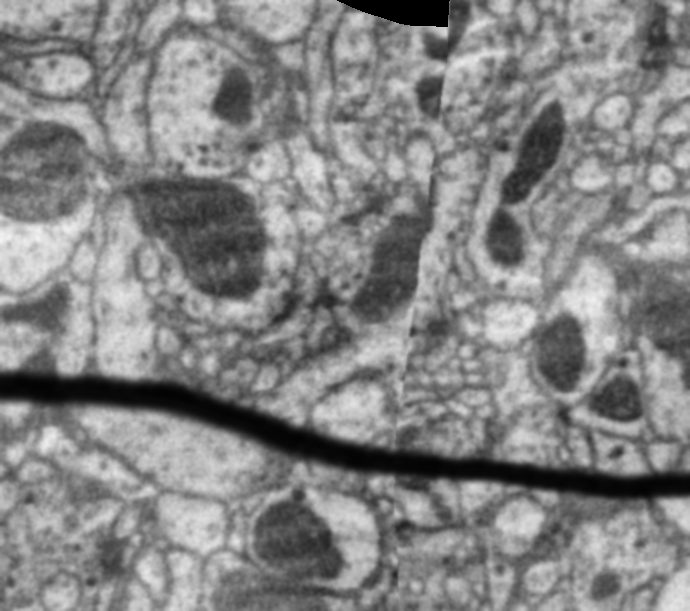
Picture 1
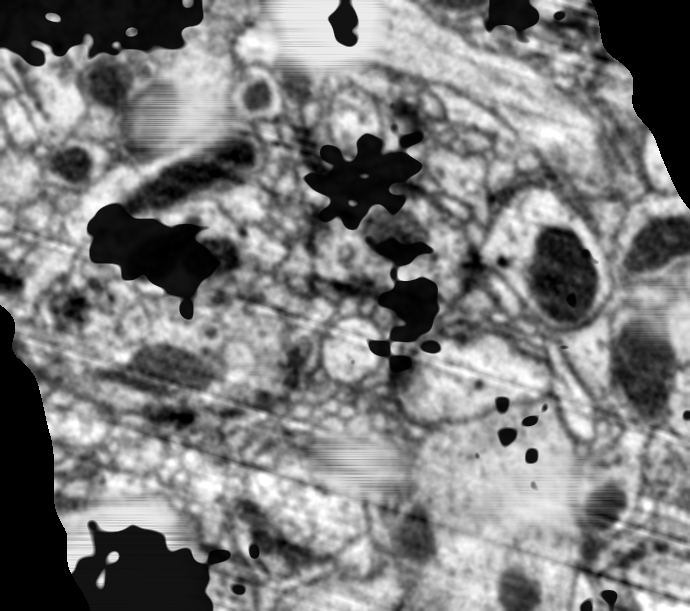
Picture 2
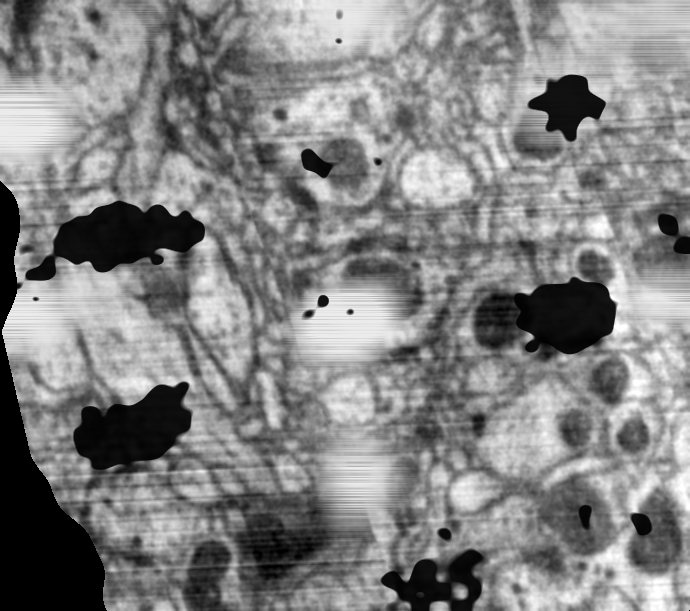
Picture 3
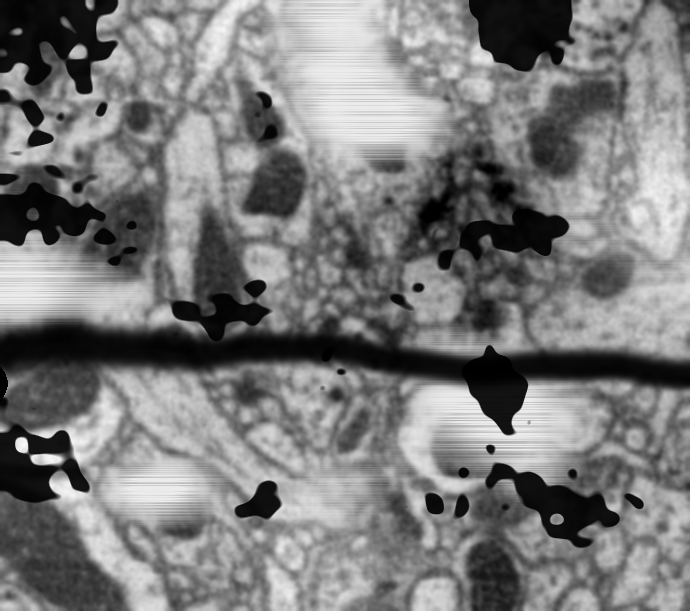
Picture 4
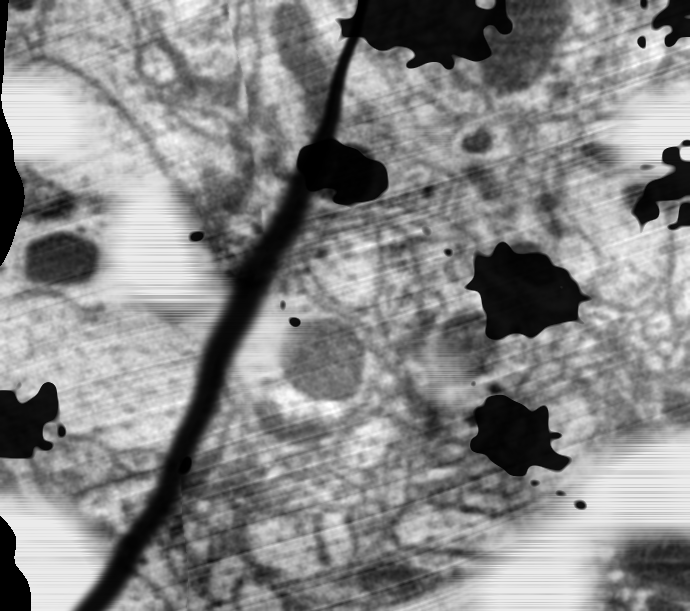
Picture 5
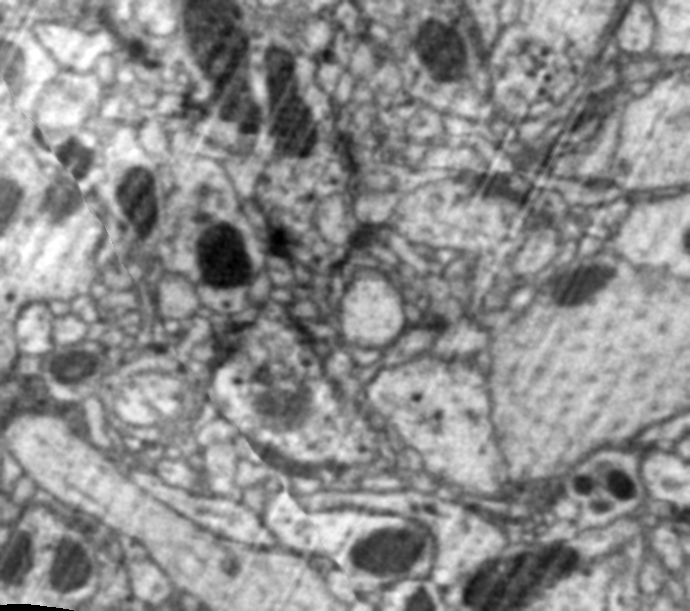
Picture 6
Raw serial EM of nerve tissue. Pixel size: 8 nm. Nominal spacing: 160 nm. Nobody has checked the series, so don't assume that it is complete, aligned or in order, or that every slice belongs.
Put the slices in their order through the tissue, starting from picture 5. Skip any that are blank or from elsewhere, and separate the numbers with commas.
5, 3, 6, 2, 4, 1

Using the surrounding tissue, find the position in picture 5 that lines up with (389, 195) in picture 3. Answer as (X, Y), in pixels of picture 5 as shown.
(360, 325)

